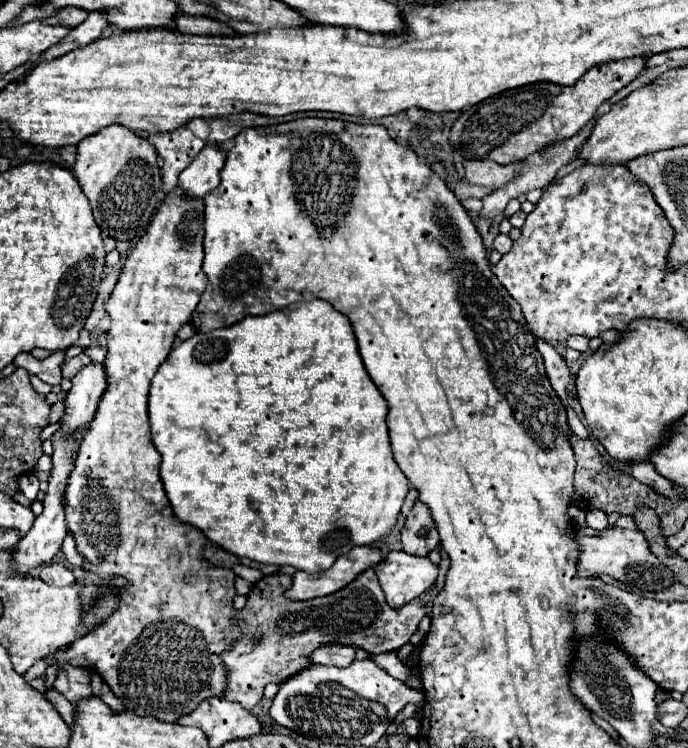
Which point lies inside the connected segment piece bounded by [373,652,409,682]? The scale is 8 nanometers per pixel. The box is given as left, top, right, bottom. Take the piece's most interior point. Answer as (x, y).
(389, 661)

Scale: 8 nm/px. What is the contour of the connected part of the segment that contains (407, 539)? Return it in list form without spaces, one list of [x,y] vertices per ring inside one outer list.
[[[415,502],[411,512],[407,514],[405,526],[401,530],[401,542],[403,550],[411,556],[427,556],[439,546],[437,526],[423,502]]]

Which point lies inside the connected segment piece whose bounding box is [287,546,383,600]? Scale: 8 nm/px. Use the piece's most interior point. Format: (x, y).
(305, 586)

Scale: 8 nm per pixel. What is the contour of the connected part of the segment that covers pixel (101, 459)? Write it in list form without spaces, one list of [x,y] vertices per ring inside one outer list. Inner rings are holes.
[[[177,186],[165,194],[159,210],[155,212],[153,220],[149,222],[145,234],[139,238],[139,242],[135,244],[135,248],[129,252],[127,260],[125,260],[125,266],[121,270],[121,278],[117,282],[117,286],[113,288],[113,294],[111,298],[105,302],[105,310],[107,314],[111,316],[111,328],[107,332],[107,362],[105,362],[105,370],[107,370],[107,392],[103,394],[101,402],[99,402],[99,408],[97,408],[97,414],[91,422],[91,428],[89,432],[85,434],[83,442],[81,442],[81,450],[79,450],[79,456],[75,460],[75,468],[73,468],[73,474],[69,476],[69,484],[67,484],[67,506],[65,506],[65,516],[67,516],[67,526],[69,526],[69,532],[75,536],[75,542],[77,542],[77,550],[79,554],[85,558],[85,564],[83,564],[83,570],[87,572],[87,576],[83,578],[81,582],[81,602],[85,606],[85,610],[89,610],[89,606],[93,606],[93,598],[97,594],[103,594],[105,590],[113,590],[117,596],[119,596],[119,606],[117,610],[113,610],[113,614],[101,622],[101,626],[95,626],[89,634],[77,638],[77,642],[69,644],[67,648],[59,650],[53,658],[57,660],[57,668],[63,668],[65,664],[71,664],[71,666],[83,666],[87,670],[95,670],[107,684],[109,688],[113,690],[113,694],[123,702],[123,706],[131,712],[135,712],[137,716],[151,716],[151,718],[157,718],[159,722],[175,722],[177,718],[193,712],[199,702],[203,702],[205,698],[209,696],[221,696],[223,690],[225,690],[225,668],[223,668],[223,662],[219,658],[221,652],[229,650],[231,644],[239,638],[239,630],[237,630],[237,624],[233,624],[231,616],[235,614],[235,608],[233,608],[233,598],[235,598],[235,572],[229,570],[229,568],[211,568],[201,552],[203,552],[203,546],[207,544],[207,538],[203,536],[203,532],[199,532],[197,528],[189,526],[189,524],[183,524],[175,518],[173,514],[173,508],[165,496],[165,490],[163,490],[163,482],[159,478],[159,452],[155,450],[153,442],[151,442],[151,430],[149,430],[149,420],[147,420],[147,394],[149,394],[149,386],[151,386],[151,380],[157,372],[157,368],[161,366],[161,362],[167,358],[167,354],[171,352],[173,348],[173,340],[175,340],[175,334],[177,330],[187,324],[191,320],[191,314],[195,310],[195,306],[199,304],[199,298],[201,298],[201,292],[205,292],[205,286],[207,286],[207,276],[203,274],[201,270],[201,264],[203,264],[203,210],[205,210],[205,204],[203,204],[203,198],[185,198],[185,194],[181,194],[181,190],[177,190]],[[113,576],[123,576],[127,578],[127,586],[111,586],[111,578]]]

